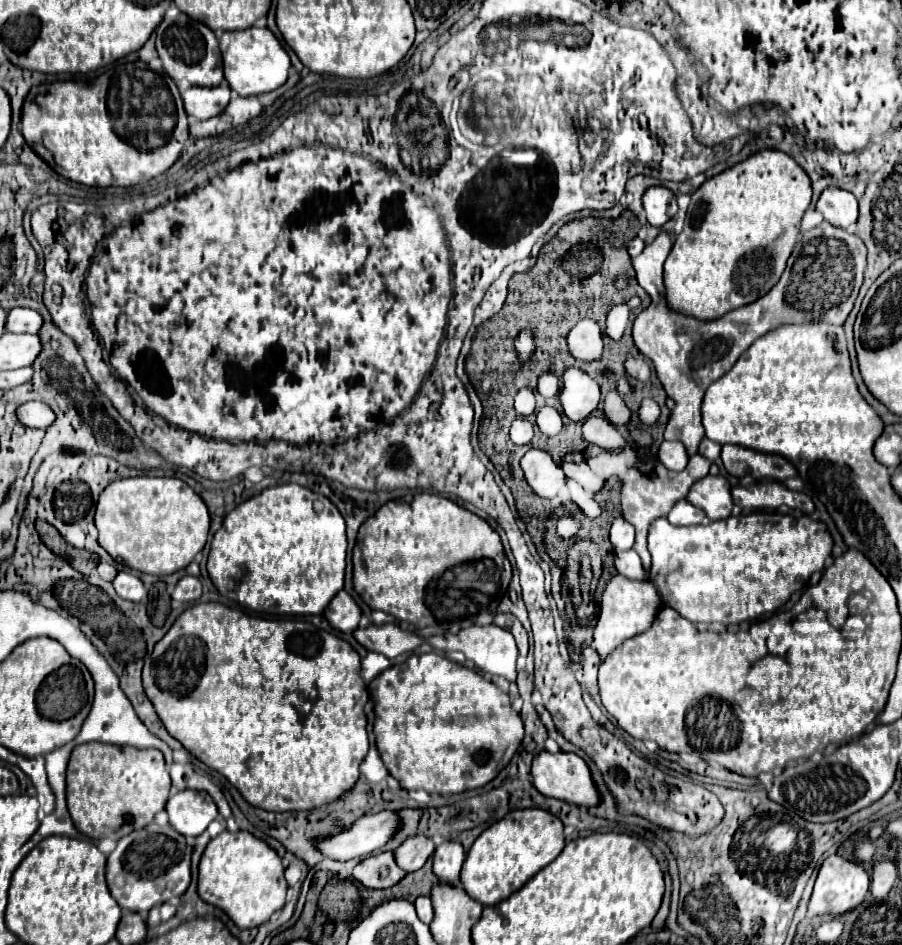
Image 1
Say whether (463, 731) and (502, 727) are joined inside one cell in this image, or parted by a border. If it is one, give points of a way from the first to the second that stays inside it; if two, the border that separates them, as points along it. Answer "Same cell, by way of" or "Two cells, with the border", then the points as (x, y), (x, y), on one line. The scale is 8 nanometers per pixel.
Same cell, by way of (500, 725)

